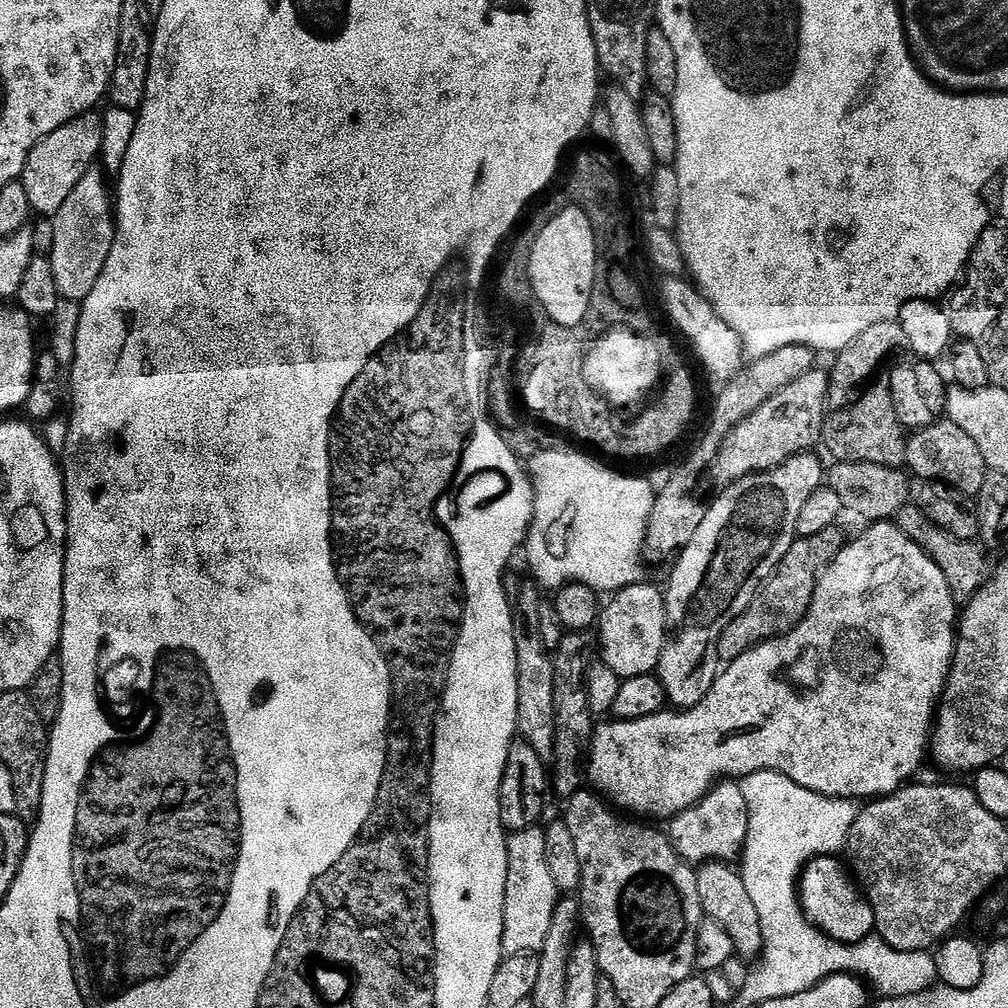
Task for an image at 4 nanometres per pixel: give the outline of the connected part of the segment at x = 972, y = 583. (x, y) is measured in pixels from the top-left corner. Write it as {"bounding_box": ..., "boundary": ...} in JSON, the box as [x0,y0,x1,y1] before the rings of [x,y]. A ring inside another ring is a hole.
{"bounding_box":[894,502,990,601],"boundary":[[[909,502],[896,509],[894,517],[896,527],[900,528],[902,534],[910,537],[936,563],[938,570],[942,570],[942,574],[946,574],[946,586],[950,586],[952,596],[956,601],[971,600],[976,595],[976,591],[984,585],[990,572],[990,564],[988,568],[988,560],[984,557],[983,550],[976,545],[975,539],[963,540],[942,530],[924,512],[923,507],[915,508],[914,504]]]}

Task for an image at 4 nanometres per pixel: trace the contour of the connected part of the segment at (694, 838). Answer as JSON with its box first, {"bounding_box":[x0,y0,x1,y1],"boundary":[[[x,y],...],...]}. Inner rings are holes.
{"bounding_box":[671,779,750,866],"boundary":[[[725,779],[712,787],[697,804],[671,817],[671,824],[672,848],[687,864],[699,866],[707,864],[709,860],[739,861],[744,851],[746,834],[750,830],[746,794],[742,794],[740,784],[735,779]]]}

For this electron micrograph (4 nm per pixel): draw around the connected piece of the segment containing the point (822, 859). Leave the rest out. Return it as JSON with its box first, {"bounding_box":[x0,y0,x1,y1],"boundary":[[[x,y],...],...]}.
{"bounding_box":[798,856,876,944],"boundary":[[[817,856],[815,860],[810,860],[805,864],[798,885],[800,904],[804,907],[805,916],[829,938],[843,944],[856,944],[862,938],[873,935],[876,919],[874,918],[874,910],[864,899],[864,893],[854,883],[849,869],[843,863],[840,865],[838,861],[836,856]]]}

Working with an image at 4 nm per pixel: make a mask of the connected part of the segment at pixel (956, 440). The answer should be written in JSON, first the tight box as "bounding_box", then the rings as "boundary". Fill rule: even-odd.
{"bounding_box":[907,420,990,497],"boundary":[[[941,420],[941,424],[932,424],[907,437],[907,471],[913,477],[921,476],[924,480],[941,480],[942,483],[949,484],[949,489],[965,497],[979,497],[982,482],[986,482],[990,471],[988,463],[982,458],[982,450],[978,450],[978,442],[974,442],[974,438],[970,438],[970,434],[966,434],[966,430],[958,427],[953,420]]]}

